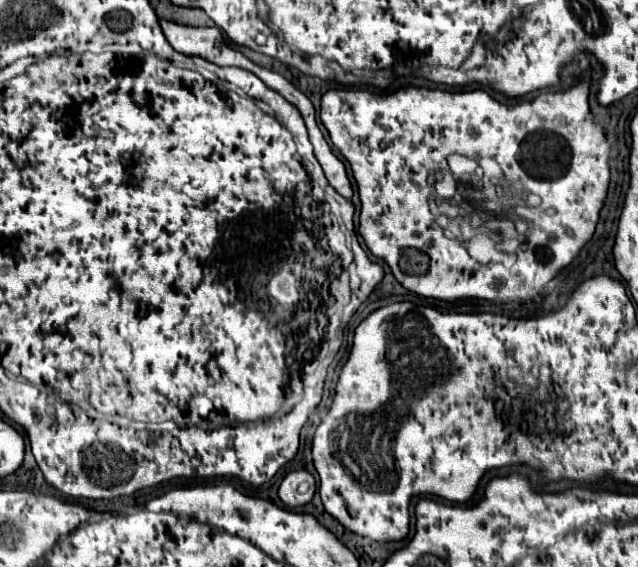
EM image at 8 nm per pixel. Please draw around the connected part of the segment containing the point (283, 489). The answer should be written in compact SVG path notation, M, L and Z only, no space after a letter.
M308 471L288 473L278 487L278 495L282 503L288 507L306 505L314 497L314 491L316 491L316 483Z

